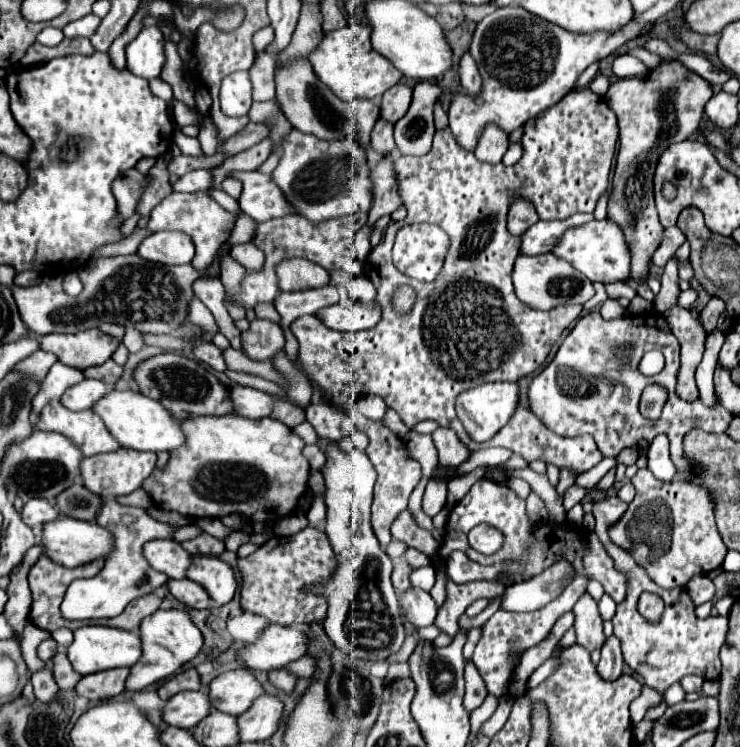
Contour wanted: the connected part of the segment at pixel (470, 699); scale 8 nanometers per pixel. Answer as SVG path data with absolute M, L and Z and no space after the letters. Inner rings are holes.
M466 660L466 666L464 666L464 680L466 680L466 698L464 698L464 704L466 704L466 710L474 710L482 704L484 696L486 696L486 686L484 686L484 680L480 678L476 666L472 664L472 660Z

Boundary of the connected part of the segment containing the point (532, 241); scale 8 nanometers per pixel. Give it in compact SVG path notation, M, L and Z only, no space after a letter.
M582 212L574 214L572 218L566 218L566 220L552 220L552 222L540 220L538 224L534 224L532 228L528 228L522 234L520 254L526 254L526 256L544 254L558 242L562 232L566 232L572 226L580 226L584 222L590 222L590 220L594 220L594 214L582 214Z

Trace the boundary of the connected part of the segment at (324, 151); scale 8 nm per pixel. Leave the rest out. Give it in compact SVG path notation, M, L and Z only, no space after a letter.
M290 130L282 140L282 152L280 164L272 172L272 180L292 204L294 214L304 216L312 224L322 224L326 220L356 214L362 208L370 210L372 182L366 154L352 140L324 142L312 134Z

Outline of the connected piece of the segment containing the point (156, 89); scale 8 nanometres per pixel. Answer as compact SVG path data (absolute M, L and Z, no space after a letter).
M150 80L150 90L158 96L158 98L162 98L162 100L166 100L166 102L170 102L172 100L172 90L170 90L170 86L164 82L164 80Z

